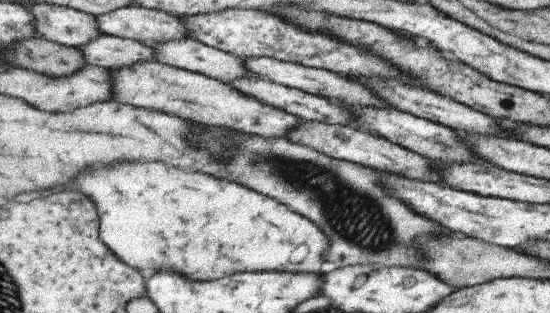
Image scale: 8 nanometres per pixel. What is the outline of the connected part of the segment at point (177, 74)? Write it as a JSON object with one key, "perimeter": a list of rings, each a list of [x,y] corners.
{"perimeter":[[[143,62],[131,68],[113,70],[111,80],[115,80],[114,100],[117,102],[175,114],[175,116],[205,125],[235,129],[240,133],[286,137],[291,136],[291,132],[295,132],[295,128],[299,128],[299,124],[306,121],[287,110],[275,108],[271,104],[263,104],[261,100],[247,96],[245,92],[241,92],[230,84],[160,62]]]}

